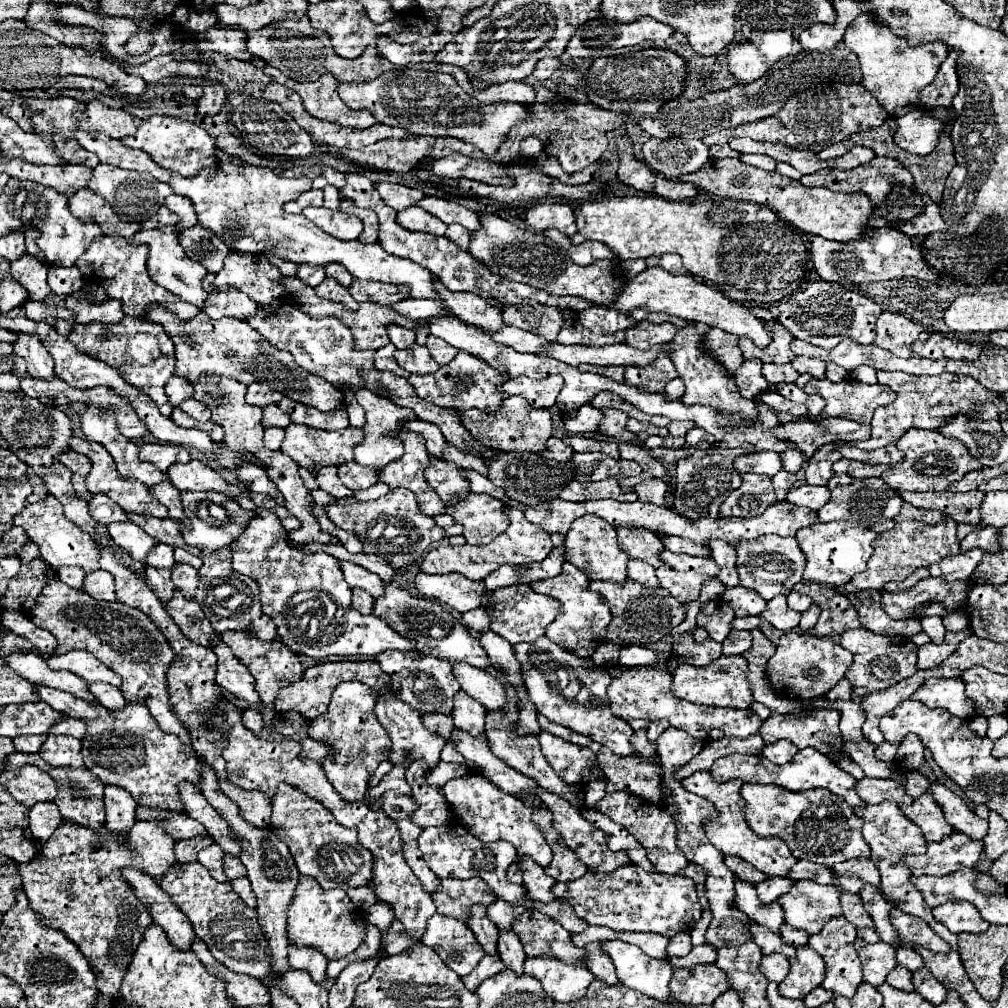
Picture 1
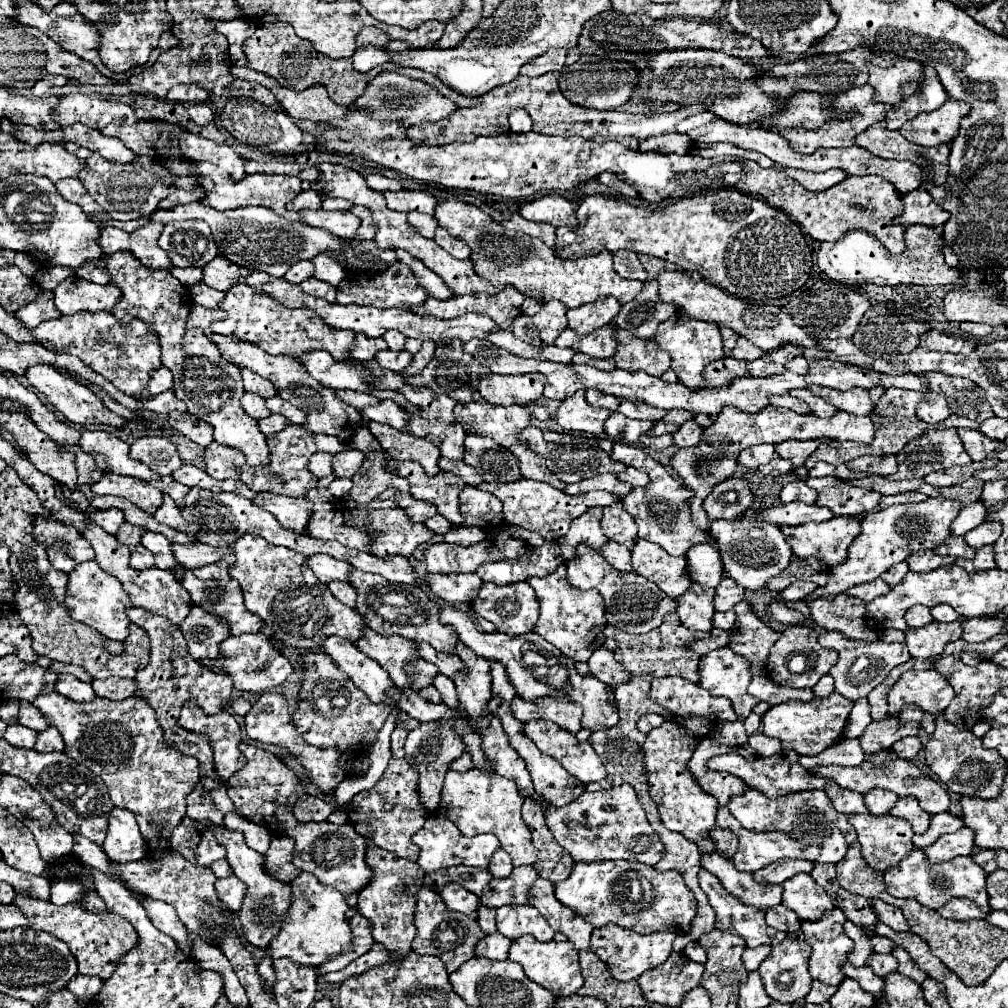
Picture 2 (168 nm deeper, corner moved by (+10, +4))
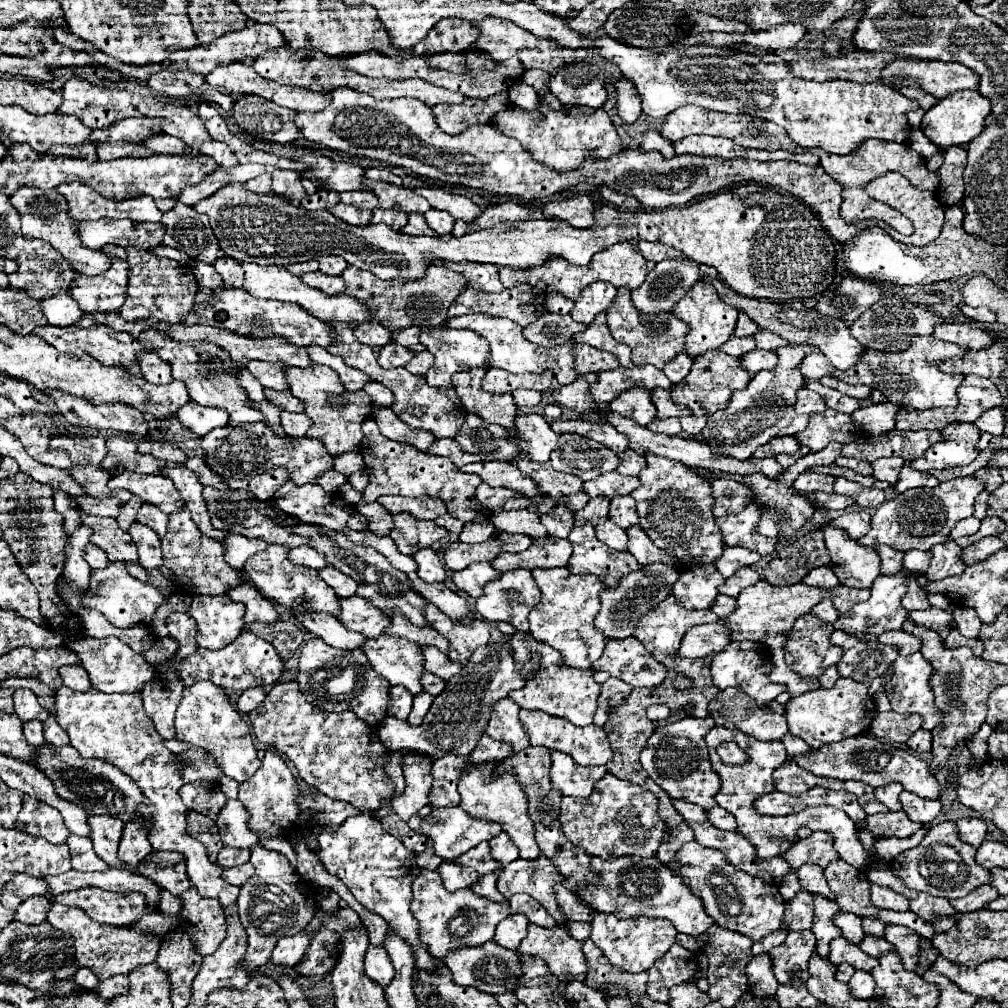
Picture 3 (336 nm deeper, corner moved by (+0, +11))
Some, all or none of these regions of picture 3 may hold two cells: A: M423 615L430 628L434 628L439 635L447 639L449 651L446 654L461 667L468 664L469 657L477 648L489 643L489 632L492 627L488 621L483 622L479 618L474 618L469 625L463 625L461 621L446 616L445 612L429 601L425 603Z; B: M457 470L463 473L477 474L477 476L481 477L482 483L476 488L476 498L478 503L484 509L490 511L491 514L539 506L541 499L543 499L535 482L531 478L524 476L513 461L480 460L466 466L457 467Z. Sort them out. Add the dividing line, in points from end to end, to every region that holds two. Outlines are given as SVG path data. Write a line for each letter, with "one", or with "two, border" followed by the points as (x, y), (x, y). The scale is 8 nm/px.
A: one
B: two, border (482, 482), (513, 489), (522, 494), (531, 506)

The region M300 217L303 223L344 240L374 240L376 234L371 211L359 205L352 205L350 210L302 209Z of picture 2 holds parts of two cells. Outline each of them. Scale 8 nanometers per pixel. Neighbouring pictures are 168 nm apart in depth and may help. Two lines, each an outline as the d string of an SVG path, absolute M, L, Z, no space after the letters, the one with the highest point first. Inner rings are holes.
M352 205L350 211L361 221L361 225L359 226L359 229L357 229L356 237L354 237L354 239L374 240L376 227L371 211L366 207L359 205Z
M302 209L300 217L303 223L344 240L354 239L361 225L361 221L350 210Z

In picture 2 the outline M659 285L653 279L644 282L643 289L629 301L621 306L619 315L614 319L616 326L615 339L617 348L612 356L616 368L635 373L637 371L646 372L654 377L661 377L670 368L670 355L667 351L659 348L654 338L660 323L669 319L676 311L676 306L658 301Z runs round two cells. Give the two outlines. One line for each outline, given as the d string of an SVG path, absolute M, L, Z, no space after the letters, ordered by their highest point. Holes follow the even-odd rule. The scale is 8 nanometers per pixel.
M653 279L644 282L643 289L621 306L619 315L614 319L614 326L630 331L639 339L654 339L660 323L669 319L676 311L676 306L658 301L659 285Z
M616 328L617 348L612 356L616 368L635 373L646 372L661 377L670 368L670 355L659 348L654 339L639 339L630 331Z

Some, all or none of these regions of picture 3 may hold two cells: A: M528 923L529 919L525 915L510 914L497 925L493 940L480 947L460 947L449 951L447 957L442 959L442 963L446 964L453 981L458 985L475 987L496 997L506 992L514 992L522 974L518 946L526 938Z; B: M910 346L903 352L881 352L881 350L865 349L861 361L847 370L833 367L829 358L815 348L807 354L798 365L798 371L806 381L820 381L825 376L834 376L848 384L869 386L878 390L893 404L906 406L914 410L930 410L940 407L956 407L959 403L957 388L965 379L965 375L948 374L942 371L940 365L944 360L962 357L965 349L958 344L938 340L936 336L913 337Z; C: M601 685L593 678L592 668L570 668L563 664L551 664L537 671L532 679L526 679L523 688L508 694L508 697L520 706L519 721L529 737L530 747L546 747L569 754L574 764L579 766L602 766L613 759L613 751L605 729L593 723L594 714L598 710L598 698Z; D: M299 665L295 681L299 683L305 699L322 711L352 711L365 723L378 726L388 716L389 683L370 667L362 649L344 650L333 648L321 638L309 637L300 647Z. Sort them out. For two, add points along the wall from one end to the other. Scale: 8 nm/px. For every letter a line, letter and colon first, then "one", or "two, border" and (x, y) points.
A: two, border (493, 939), (503, 947), (517, 951)
B: one
C: two, border (520, 709), (540, 709), (547, 713), (564, 717), (579, 726), (592, 723)
D: one

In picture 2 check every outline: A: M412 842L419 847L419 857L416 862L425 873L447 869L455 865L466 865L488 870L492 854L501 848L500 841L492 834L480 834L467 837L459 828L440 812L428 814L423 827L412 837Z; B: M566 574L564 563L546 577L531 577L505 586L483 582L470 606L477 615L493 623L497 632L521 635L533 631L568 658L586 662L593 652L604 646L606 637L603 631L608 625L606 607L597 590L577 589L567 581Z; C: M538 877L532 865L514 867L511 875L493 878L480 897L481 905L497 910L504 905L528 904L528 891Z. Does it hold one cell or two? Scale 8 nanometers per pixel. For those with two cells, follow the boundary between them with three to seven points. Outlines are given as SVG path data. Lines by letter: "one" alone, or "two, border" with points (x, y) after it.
A: one
B: two, border (526, 581), (539, 604), (539, 614), (532, 627), (533, 630)
C: one

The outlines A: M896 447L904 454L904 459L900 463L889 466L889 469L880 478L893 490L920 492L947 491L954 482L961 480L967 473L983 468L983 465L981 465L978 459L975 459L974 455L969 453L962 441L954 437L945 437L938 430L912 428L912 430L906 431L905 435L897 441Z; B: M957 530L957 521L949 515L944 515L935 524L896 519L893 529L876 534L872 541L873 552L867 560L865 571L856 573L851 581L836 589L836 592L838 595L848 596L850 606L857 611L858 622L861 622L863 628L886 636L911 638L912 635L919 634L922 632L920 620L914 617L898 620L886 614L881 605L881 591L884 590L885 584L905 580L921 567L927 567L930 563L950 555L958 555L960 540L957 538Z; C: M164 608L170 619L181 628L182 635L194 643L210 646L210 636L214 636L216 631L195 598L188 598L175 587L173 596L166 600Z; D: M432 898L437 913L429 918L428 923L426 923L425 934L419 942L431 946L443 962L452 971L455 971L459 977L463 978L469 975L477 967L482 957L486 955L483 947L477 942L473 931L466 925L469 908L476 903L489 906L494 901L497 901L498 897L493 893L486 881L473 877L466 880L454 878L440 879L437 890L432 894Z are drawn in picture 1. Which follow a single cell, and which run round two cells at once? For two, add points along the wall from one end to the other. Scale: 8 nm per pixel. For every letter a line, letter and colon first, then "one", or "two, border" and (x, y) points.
A: one
B: two, border (880, 591), (876, 589), (863, 589), (853, 592), (848, 596)
C: one
D: two, border (437, 913), (453, 916), (465, 922)

